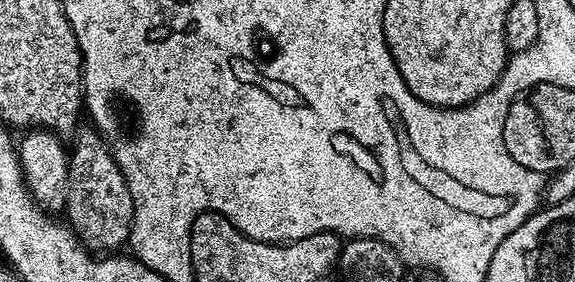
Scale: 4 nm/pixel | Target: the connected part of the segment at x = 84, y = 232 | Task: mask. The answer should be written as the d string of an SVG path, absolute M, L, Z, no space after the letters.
M94 128L82 130L74 135L75 147L72 145L69 150L66 221L88 251L119 252L131 237L133 196L108 143L103 143L106 142L104 135Z

